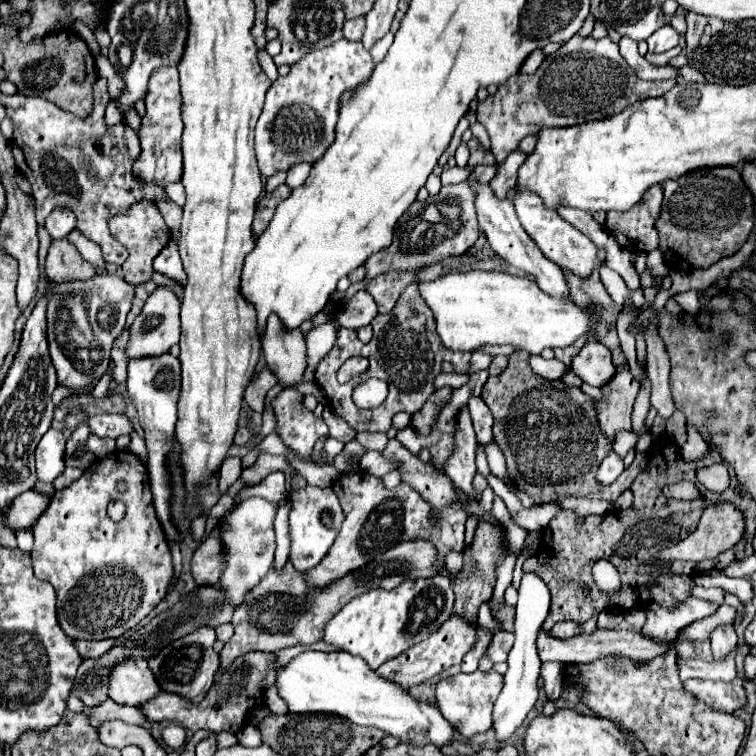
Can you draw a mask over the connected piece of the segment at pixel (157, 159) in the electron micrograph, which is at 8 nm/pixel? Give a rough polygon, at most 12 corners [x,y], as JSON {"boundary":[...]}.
{"boundary":[[177,68],[149,80],[139,178],[165,186],[183,174]]}

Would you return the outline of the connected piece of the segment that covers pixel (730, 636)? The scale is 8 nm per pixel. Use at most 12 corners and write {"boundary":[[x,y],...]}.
{"boundary":[[733,626],[713,630],[709,640],[715,660],[737,648]]}

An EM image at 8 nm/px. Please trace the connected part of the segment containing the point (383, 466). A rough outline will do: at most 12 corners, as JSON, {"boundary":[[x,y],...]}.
{"boundary":[[379,452],[361,456],[361,470],[383,476],[395,464],[383,460]]}

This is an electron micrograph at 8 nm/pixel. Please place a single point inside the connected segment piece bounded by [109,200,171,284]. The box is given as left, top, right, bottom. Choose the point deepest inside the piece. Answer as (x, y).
(142, 230)

